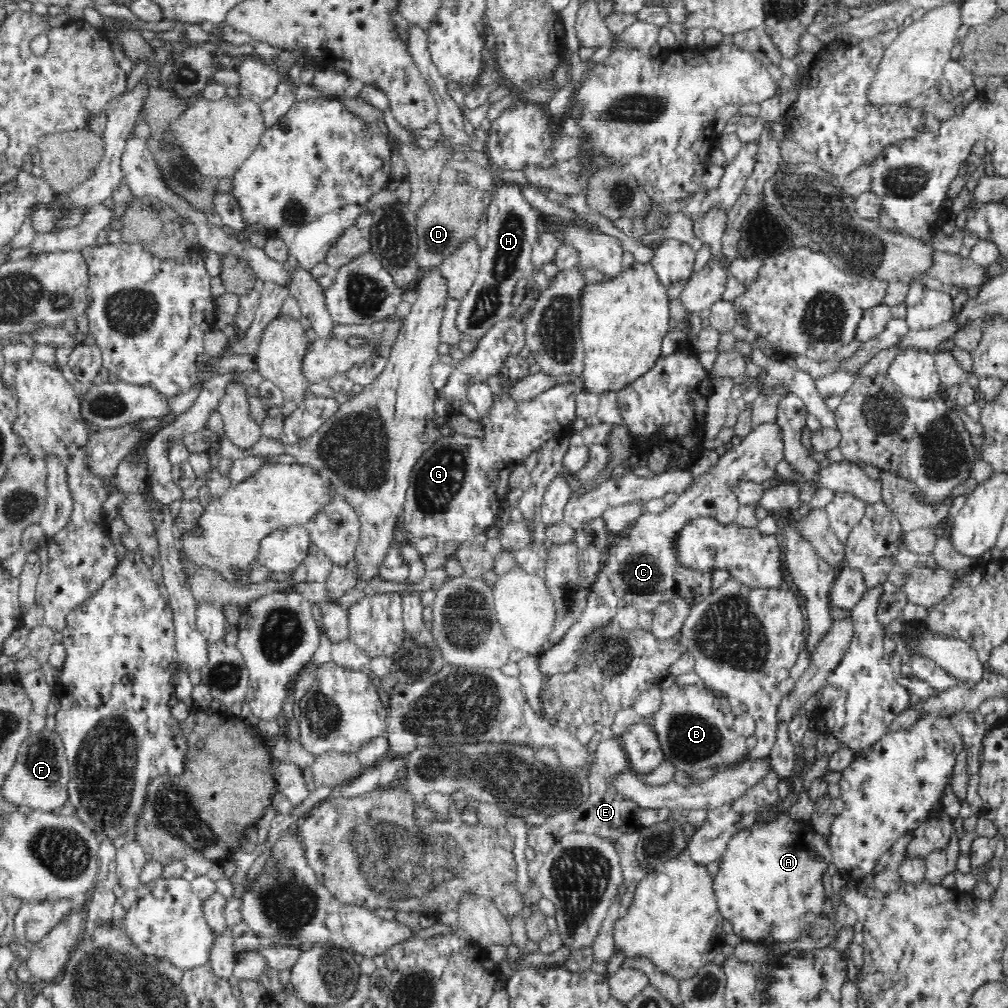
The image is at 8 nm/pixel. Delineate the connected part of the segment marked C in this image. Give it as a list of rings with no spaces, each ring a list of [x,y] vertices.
[[[778,419],[756,426],[743,439],[730,445],[720,456],[716,466],[708,474],[698,476],[698,480],[684,494],[680,494],[672,506],[658,516],[641,515],[621,534],[622,538],[616,542],[616,546],[606,550],[606,564],[597,574],[596,582],[590,586],[587,606],[580,618],[576,619],[554,646],[546,647],[536,656],[538,672],[545,679],[554,674],[576,672],[580,660],[588,651],[587,639],[615,621],[618,608],[631,605],[638,596],[650,598],[650,612],[660,603],[668,602],[674,597],[686,600],[690,606],[704,600],[712,592],[714,571],[709,569],[701,572],[683,564],[679,556],[680,534],[696,519],[713,519],[724,526],[734,524],[740,505],[729,486],[736,481],[751,480],[762,483],[772,478],[777,464],[784,459],[783,448],[782,427]]]

